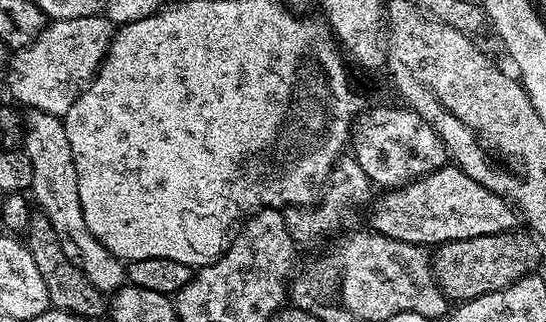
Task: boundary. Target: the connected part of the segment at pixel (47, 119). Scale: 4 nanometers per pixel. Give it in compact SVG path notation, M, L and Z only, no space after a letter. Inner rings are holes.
M32 110L24 115L25 137L23 149L31 160L33 184L31 198L36 209L51 220L51 228L64 244L69 259L85 273L95 289L102 292L118 290L126 285L127 270L122 259L116 258L106 246L87 228L83 220L83 208L79 204L79 176L71 156L71 140L67 140L67 128L62 119L43 110Z

